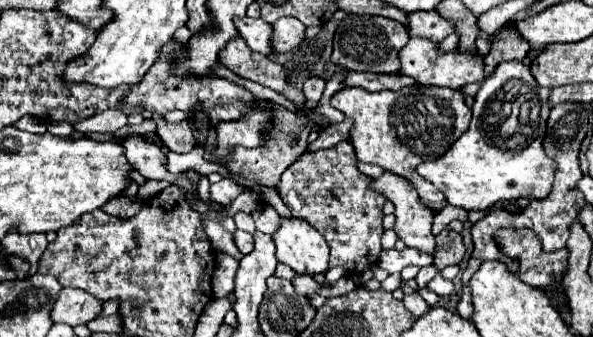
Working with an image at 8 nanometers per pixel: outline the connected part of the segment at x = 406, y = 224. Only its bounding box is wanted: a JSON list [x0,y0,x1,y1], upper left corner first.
[374,174,436,256]

